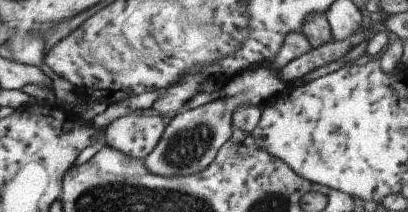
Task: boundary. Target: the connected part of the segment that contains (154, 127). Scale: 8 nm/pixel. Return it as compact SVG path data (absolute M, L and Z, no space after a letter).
M131 113L112 121L105 130L105 141L121 153L144 160L155 147L167 127L159 115Z

